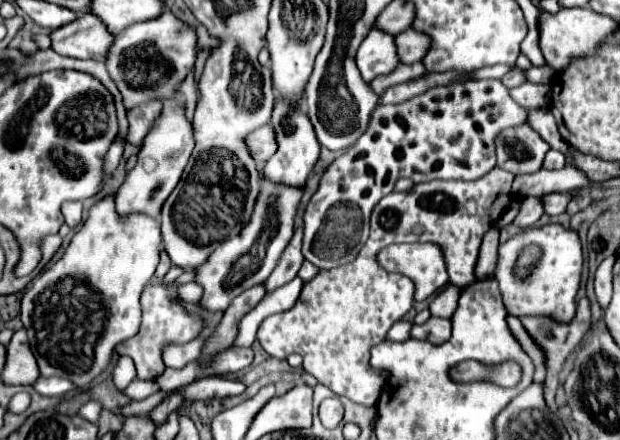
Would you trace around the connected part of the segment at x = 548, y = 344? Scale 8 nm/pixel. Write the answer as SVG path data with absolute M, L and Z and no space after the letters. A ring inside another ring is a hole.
M583 297L577 305L577 313L575 313L575 319L569 323L569 325L561 325L561 323L555 323L553 319L547 319L547 317L521 317L525 329L529 331L529 335L539 343L539 347L545 351L547 355L547 379L545 379L545 401L549 405L549 409L553 413L559 411L559 405L555 401L555 395L557 395L557 389L559 389L559 373L563 371L563 365L567 361L567 357L575 351L575 347L583 341L583 337L587 335L587 331L591 329L591 307L589 307L589 299Z

